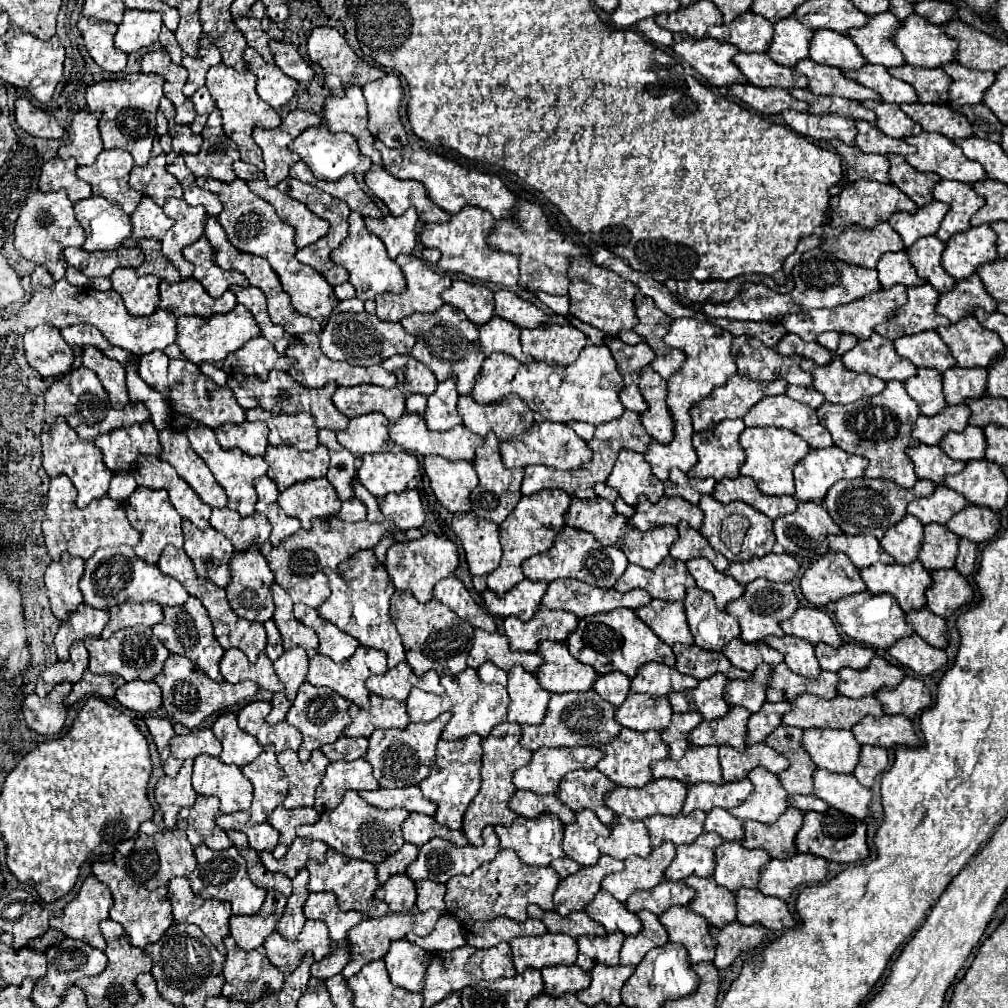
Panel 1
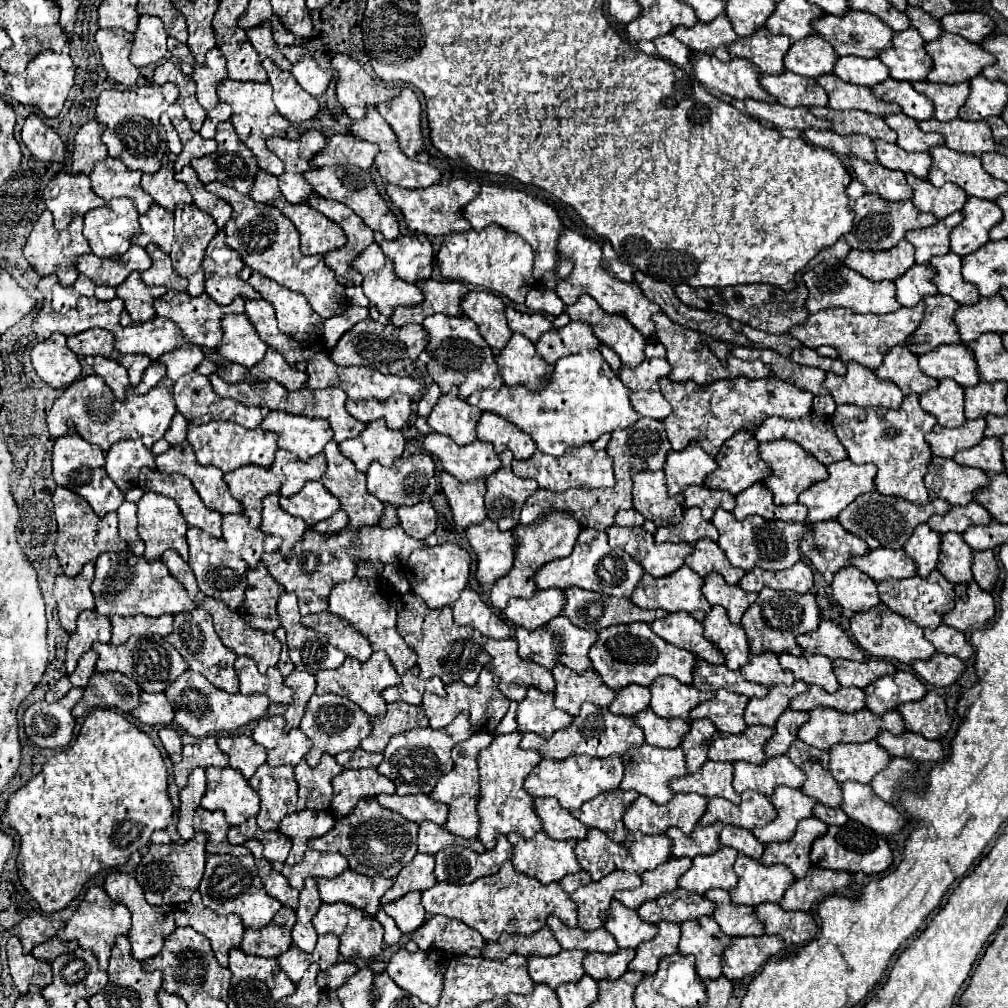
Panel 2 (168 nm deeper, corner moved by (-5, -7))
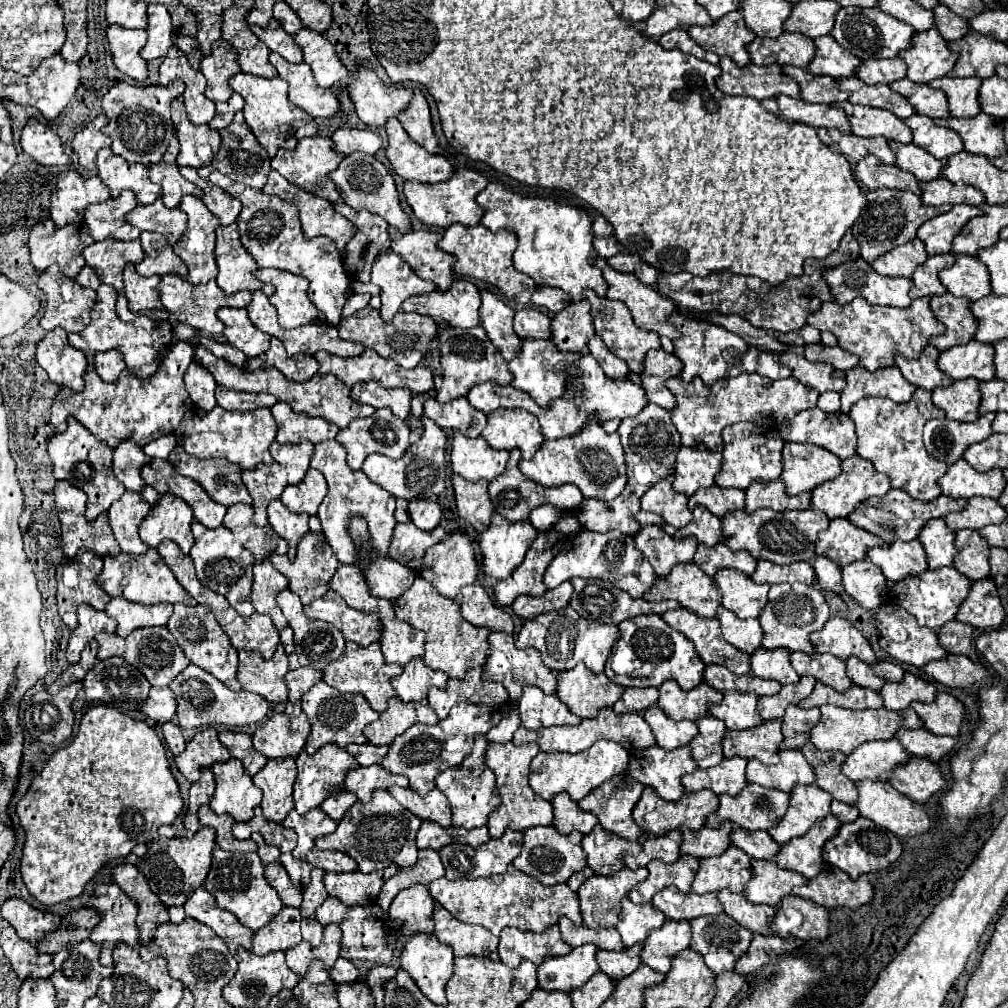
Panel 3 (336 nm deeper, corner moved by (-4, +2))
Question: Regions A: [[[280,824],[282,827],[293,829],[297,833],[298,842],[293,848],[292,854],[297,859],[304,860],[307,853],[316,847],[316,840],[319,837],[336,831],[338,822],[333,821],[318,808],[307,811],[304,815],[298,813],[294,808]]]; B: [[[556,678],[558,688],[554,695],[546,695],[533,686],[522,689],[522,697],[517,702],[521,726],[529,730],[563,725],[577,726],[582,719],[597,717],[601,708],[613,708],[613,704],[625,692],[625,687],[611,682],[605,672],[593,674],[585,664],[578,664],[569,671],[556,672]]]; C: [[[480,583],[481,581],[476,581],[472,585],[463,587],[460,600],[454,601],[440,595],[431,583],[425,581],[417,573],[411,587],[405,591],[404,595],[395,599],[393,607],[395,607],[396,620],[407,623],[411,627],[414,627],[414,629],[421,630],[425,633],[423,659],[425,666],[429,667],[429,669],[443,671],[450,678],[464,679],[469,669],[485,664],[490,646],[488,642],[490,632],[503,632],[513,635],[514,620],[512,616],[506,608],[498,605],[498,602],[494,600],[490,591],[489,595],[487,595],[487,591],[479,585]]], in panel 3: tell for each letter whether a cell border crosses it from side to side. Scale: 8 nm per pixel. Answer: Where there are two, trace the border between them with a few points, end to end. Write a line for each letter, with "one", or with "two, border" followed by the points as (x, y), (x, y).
A: one
B: two, border (556, 694), (568, 708), (581, 719)
C: two, border (459, 601), (460, 613), (467, 620), (477, 626), (487, 627), (490, 631)

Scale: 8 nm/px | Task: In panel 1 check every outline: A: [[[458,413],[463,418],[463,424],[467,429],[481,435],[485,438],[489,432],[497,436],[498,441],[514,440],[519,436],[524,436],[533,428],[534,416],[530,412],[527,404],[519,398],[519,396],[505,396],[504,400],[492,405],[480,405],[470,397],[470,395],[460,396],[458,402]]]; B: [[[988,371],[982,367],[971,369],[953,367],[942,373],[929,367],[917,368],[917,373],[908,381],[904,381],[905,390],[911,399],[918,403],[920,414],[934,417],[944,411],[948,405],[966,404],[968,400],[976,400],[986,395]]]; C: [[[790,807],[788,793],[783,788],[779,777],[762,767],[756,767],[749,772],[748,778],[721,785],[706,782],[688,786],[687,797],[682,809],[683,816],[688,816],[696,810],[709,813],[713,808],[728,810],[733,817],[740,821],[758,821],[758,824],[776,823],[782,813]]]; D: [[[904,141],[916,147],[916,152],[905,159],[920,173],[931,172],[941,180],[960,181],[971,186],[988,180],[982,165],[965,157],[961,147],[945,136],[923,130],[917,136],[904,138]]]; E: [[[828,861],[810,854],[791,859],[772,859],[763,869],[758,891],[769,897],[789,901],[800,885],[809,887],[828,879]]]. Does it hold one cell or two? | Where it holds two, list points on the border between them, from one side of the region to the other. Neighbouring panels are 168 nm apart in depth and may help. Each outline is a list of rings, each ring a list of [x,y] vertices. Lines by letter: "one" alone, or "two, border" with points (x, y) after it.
A: one
B: two, border (942, 374), (942, 388), (944, 398), (948, 404)
C: two, border (748, 777), (753, 785), (753, 789), (741, 804), (727, 809)
D: one
E: one

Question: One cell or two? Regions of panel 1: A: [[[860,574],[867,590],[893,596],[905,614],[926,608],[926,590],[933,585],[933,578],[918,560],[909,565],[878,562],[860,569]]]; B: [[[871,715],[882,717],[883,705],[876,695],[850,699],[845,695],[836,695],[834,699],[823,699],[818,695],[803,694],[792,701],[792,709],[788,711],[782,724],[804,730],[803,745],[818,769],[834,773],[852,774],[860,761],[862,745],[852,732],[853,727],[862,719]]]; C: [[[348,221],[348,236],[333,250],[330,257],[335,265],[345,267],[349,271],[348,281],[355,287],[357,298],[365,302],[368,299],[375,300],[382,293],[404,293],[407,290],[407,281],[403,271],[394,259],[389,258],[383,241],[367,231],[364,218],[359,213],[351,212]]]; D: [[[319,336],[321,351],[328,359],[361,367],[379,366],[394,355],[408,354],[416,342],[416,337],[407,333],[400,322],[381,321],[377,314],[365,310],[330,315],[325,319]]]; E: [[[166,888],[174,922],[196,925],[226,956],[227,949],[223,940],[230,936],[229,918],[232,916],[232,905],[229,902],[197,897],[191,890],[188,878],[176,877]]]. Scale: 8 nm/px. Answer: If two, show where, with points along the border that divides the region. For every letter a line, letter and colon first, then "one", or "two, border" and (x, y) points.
A: one
B: two, border (804, 730), (807, 728), (851, 730)
C: one
D: one
E: one

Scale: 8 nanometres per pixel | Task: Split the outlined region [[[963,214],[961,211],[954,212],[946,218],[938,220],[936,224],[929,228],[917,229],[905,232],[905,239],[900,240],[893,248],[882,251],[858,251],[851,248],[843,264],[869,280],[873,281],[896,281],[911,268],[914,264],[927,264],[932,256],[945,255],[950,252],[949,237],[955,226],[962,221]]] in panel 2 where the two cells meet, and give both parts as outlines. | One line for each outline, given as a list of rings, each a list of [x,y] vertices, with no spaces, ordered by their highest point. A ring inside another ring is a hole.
[[[957,211],[938,220],[929,228],[905,232],[905,240],[915,249],[915,264],[927,264],[932,256],[950,252],[950,234],[962,221],[962,217],[962,212]]]
[[[905,239],[882,251],[858,251],[851,248],[843,264],[869,280],[896,281],[915,264],[915,249]]]

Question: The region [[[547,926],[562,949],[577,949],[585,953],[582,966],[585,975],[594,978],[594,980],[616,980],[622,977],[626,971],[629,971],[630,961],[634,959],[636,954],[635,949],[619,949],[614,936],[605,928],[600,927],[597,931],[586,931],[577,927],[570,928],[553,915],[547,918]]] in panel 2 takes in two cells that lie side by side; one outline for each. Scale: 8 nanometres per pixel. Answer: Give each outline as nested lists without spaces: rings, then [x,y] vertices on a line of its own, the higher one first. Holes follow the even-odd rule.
[[[553,915],[547,918],[547,926],[560,947],[565,950],[577,949],[584,953],[603,952],[607,954],[619,950],[614,936],[603,927],[598,928],[597,931],[570,928]]]
[[[619,949],[611,954],[603,952],[587,952],[583,958],[585,975],[594,980],[616,980],[629,971],[629,964],[634,959],[635,949]]]

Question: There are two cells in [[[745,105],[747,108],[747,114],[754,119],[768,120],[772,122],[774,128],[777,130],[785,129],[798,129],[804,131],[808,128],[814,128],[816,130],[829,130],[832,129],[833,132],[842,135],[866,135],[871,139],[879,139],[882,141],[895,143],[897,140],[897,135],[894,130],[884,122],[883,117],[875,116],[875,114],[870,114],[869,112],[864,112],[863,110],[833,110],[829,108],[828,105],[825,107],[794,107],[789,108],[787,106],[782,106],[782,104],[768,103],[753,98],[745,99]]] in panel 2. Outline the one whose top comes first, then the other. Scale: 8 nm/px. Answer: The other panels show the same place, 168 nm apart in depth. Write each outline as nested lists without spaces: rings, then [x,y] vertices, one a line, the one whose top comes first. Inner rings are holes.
[[[753,98],[745,99],[747,114],[754,119],[768,120],[777,130],[798,129],[804,131],[808,128],[816,130],[831,129],[830,121],[817,118],[811,114],[809,107],[789,108],[782,104],[768,103]]]
[[[809,107],[811,114],[817,118],[830,121],[833,132],[842,135],[866,135],[871,139],[895,143],[897,135],[884,122],[883,117],[875,116],[863,110],[833,110],[825,107]]]

